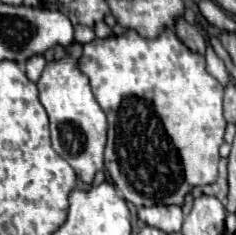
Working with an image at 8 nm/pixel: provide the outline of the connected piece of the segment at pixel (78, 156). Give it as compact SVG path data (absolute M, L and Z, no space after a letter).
M74 43L68 47L68 57L62 61L52 61L44 67L42 77L38 81L40 103L44 105L50 117L50 137L52 149L68 161L68 165L76 171L78 179L84 187L90 187L94 175L104 169L104 145L106 145L106 113L96 103L90 81L78 69L78 59L82 53L82 45Z

